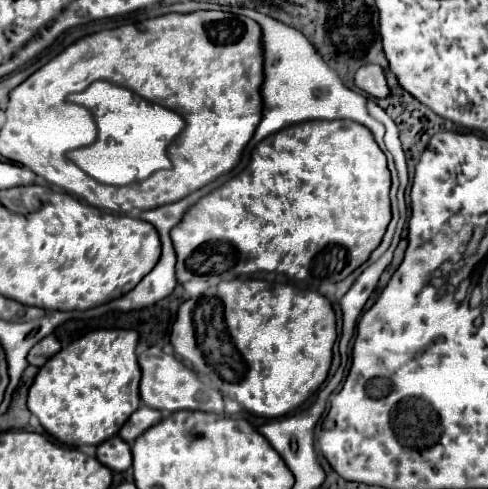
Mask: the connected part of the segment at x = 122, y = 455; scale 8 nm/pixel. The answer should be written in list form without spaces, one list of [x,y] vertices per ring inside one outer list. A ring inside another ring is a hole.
[[[113,436],[111,440],[97,446],[97,460],[113,472],[125,472],[133,464],[131,446],[119,436]]]

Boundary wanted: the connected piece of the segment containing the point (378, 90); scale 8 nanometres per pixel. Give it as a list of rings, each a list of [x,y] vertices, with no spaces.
[[[365,64],[355,72],[355,86],[373,98],[389,96],[387,80],[379,64]]]

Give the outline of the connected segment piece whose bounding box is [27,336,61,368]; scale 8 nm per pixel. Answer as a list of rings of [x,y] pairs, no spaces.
[[[49,336],[47,340],[41,340],[39,344],[35,344],[35,348],[31,348],[31,356],[27,356],[29,364],[41,368],[51,356],[55,356],[61,350],[61,344],[55,336]]]

